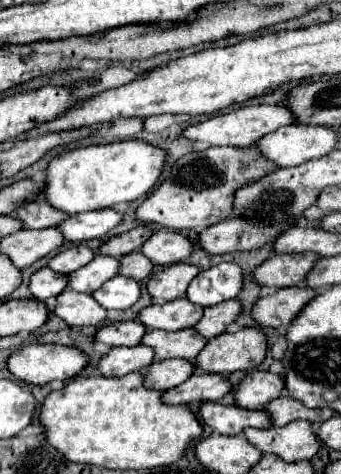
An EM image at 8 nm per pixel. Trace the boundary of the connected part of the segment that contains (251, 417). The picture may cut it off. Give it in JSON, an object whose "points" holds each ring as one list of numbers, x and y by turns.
{"points":[[205,402,201,406,203,422,209,424,217,434,241,434,245,428,269,428,271,416,265,410,245,410,239,406,223,406,215,402]]}

